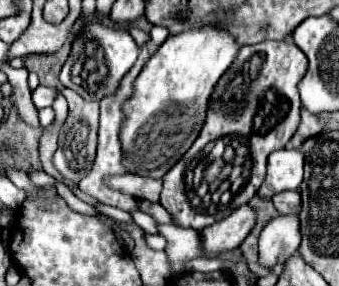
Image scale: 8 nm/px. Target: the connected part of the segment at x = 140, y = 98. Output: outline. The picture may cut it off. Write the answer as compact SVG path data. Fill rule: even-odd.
M202 27L168 37L150 57L134 83L132 97L124 103L120 145L128 173L162 179L198 137L210 93L216 81L236 59L240 45L222 29Z

